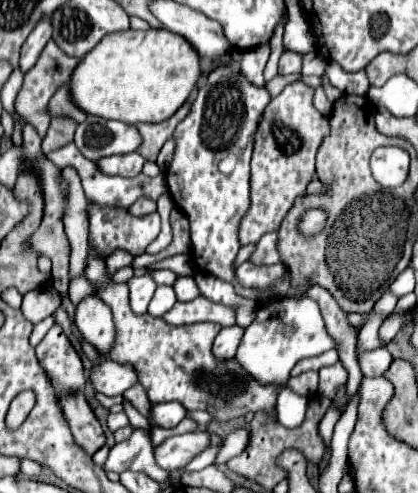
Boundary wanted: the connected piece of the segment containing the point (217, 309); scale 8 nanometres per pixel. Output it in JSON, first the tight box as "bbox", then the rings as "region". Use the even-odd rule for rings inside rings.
{"bbox":[162,295,236,327],"region":[[[204,295],[186,303],[176,301],[174,307],[162,315],[162,319],[170,325],[192,325],[192,323],[202,323],[202,321],[212,321],[226,327],[226,325],[236,323],[234,311],[230,307],[214,303],[206,299]]]}

